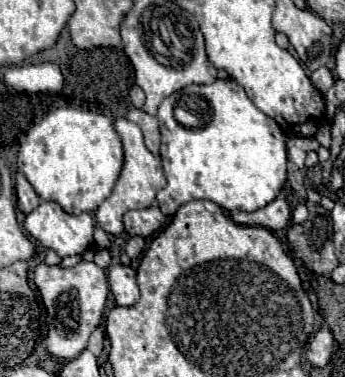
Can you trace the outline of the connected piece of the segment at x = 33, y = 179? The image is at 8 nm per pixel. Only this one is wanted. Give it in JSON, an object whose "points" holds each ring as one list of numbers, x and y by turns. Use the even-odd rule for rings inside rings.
{"points":[[61,107,43,117,43,121,29,129,25,141,17,153,17,167,27,177,27,181,35,187,37,195,45,201,57,201,67,213,93,213,113,191,115,181,123,169,123,143,119,133,113,127,113,119,101,113,91,113,87,109,71,109]]}

